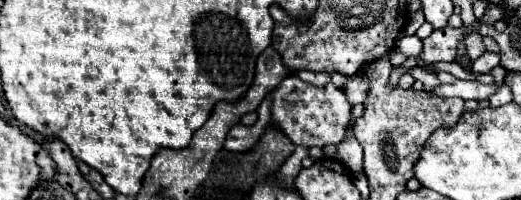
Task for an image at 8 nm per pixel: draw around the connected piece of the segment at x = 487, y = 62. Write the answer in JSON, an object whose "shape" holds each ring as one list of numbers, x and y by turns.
{"shape":[[484,52,480,58,474,60,472,68,474,68,474,72,490,72,498,64,500,64,500,58,496,52]]}

